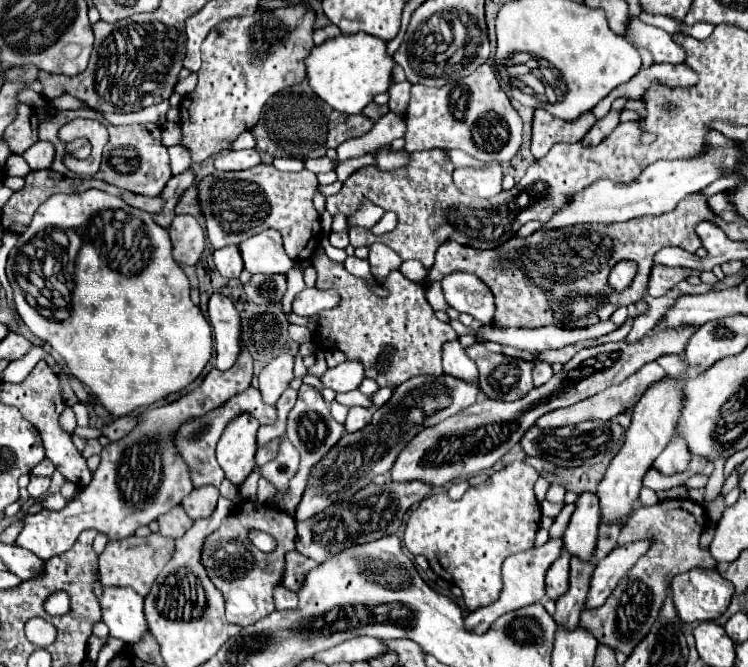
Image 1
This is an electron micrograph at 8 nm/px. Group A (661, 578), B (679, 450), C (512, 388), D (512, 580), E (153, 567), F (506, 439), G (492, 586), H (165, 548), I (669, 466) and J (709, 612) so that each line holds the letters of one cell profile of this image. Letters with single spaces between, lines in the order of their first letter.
A
B I
C
D
E H
F
G
J

